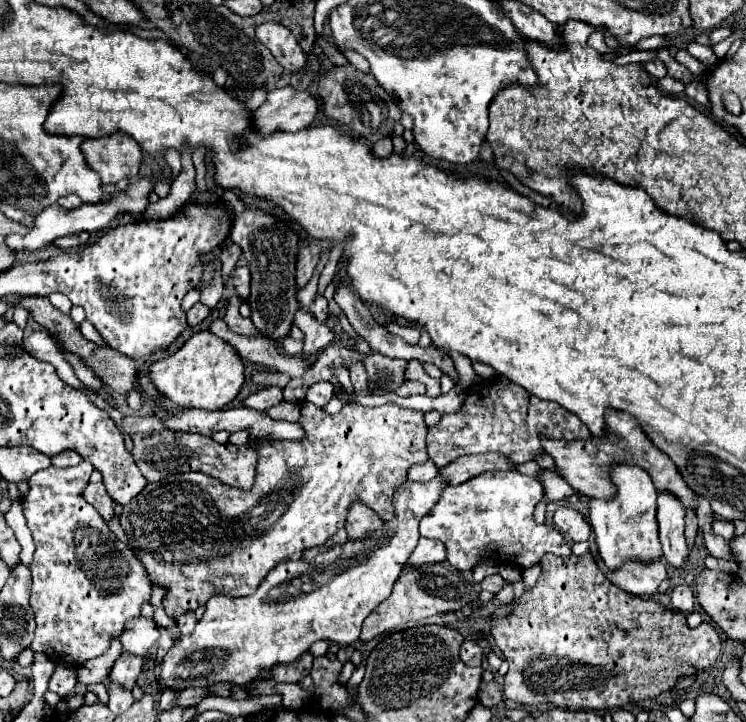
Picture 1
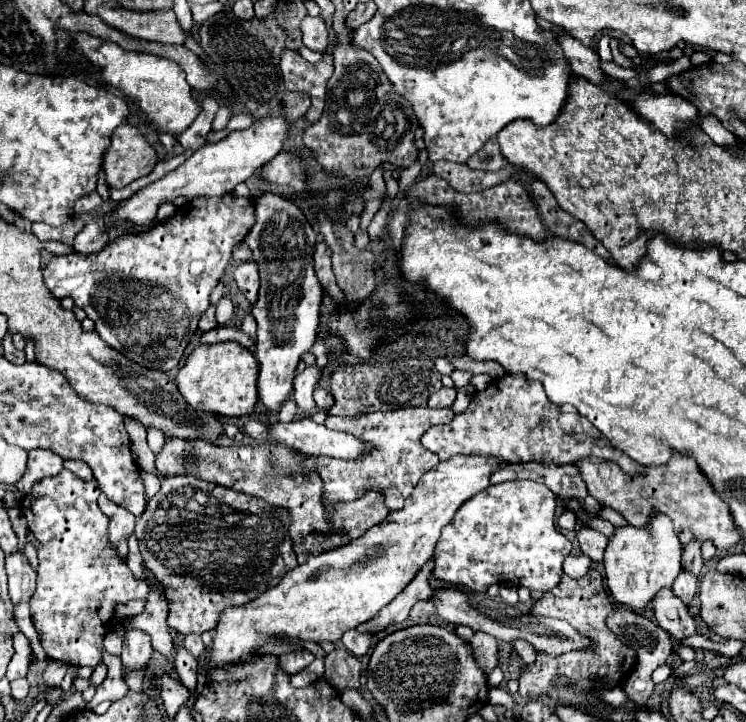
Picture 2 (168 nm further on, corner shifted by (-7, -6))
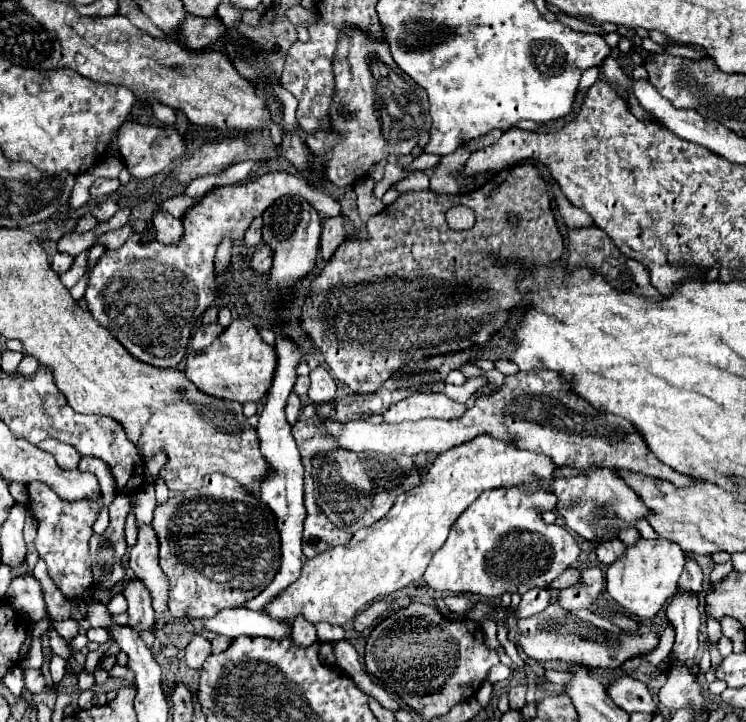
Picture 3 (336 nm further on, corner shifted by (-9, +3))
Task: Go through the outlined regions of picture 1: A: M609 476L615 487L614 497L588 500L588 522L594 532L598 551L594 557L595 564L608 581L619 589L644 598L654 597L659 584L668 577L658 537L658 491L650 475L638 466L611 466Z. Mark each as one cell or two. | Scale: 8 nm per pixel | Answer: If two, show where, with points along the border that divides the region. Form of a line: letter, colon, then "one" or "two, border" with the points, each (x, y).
A: two, border (598, 553), (603, 563), (609, 569), (616, 569), (626, 560), (654, 561), (662, 559)

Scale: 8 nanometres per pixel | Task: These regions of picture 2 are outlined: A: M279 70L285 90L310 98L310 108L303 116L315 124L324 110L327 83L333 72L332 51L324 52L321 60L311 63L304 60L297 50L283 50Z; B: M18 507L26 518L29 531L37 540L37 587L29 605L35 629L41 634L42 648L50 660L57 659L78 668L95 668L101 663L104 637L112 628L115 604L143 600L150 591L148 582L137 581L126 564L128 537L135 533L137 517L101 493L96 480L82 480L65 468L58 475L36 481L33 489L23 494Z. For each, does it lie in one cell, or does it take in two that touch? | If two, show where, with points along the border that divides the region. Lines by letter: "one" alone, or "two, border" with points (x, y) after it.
A: one
B: two, border (101, 493), (96, 500), (96, 504), (108, 521), (106, 529), (108, 543), (125, 562)

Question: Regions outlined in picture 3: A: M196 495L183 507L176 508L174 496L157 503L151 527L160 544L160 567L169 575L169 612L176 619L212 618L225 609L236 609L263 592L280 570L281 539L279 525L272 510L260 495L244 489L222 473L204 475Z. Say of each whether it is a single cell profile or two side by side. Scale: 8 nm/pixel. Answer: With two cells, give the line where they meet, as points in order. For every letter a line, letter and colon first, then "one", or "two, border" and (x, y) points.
A: one

